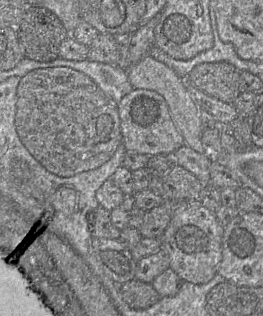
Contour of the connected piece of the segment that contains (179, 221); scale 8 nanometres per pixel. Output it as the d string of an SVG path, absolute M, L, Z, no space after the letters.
M200 200L170 202L173 204L171 220L164 231L161 248L168 254L169 268L181 281L192 284L209 282L216 274L222 260L222 237L224 227L219 223L215 213L202 205Z

